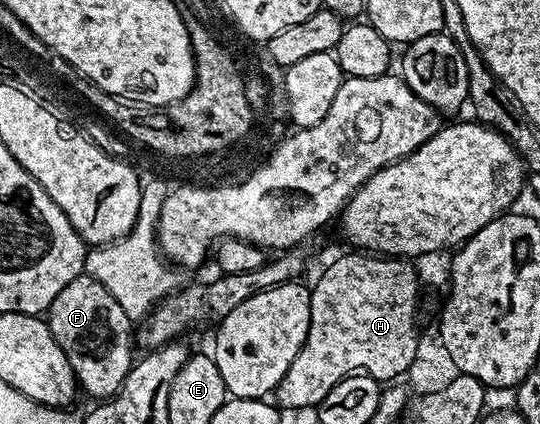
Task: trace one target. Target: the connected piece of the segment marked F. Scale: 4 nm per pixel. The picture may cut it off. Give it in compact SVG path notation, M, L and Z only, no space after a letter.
M83 272L72 280L72 284L64 287L56 300L52 300L48 325L56 344L60 344L68 356L68 364L72 364L79 387L98 398L94 400L113 398L136 361L132 319L126 315L124 308L120 308L120 304L116 304L116 296L112 296L104 284Z

